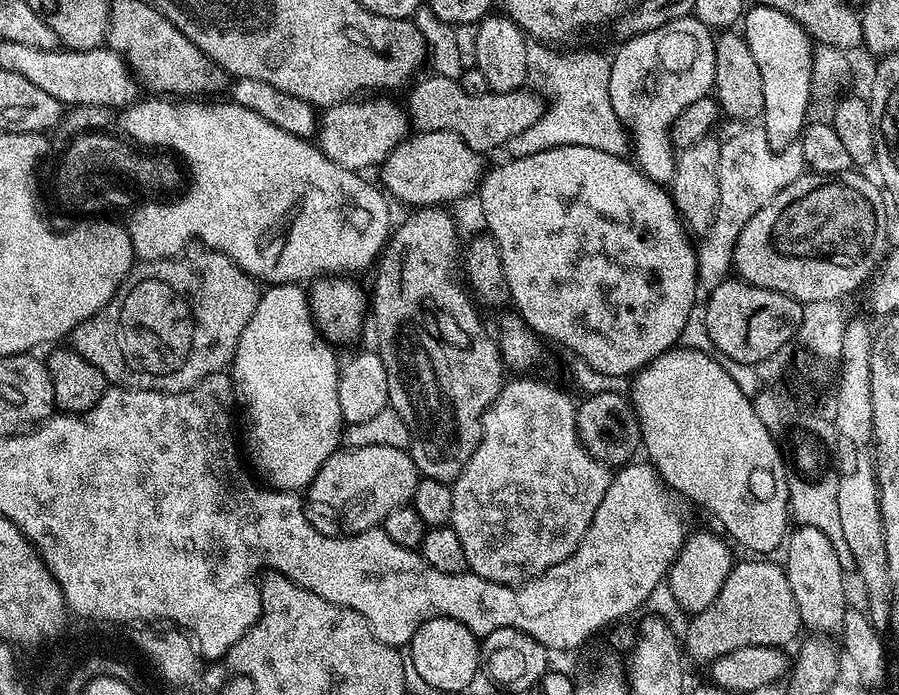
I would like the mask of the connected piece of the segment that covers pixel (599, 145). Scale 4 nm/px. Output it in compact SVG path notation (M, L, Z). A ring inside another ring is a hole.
M530 42L527 46L526 82L549 104L534 125L508 140L508 154L514 158L528 157L554 146L576 145L625 157L630 150L630 137L610 103L611 59L598 52L566 54L551 48L551 45L544 42Z

